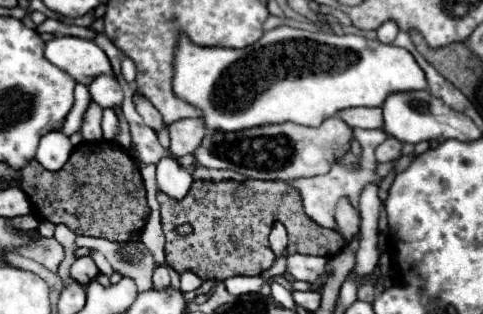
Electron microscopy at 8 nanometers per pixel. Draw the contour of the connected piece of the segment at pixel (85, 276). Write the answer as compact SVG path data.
M77 257L77 261L71 265L71 277L83 285L93 281L99 275L99 269L91 257Z

